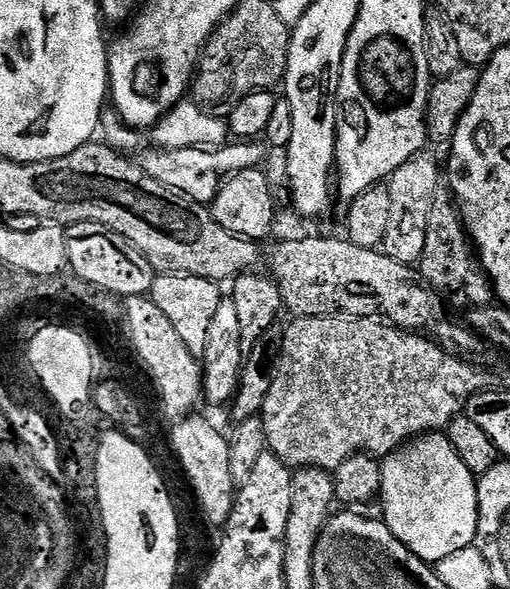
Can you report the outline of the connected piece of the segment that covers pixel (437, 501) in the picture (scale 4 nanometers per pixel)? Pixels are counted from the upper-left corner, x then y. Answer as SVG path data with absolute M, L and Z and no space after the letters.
M442 431L423 433L404 445L387 453L382 466L382 513L386 526L411 549L416 556L427 563L448 559L456 551L464 551L475 544L478 535L478 483L472 471L468 471L465 456L446 438Z

